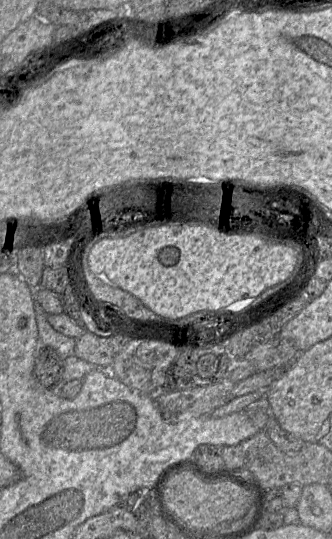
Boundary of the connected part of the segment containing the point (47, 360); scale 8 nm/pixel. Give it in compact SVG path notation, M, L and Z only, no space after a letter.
M39 346L35 354L33 374L46 389L57 391L65 383L63 380L63 359L51 347Z

